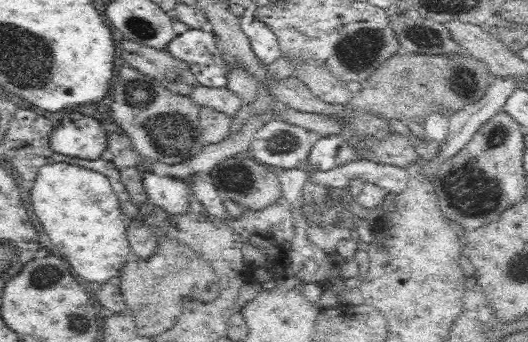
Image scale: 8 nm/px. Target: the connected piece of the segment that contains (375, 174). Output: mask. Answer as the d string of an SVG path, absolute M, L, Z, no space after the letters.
M373 158L350 161L328 171L316 172L308 168L311 179L325 182L329 187L353 187L360 182L370 182L386 190L388 197L400 193L406 187L408 174L403 167L387 165Z

